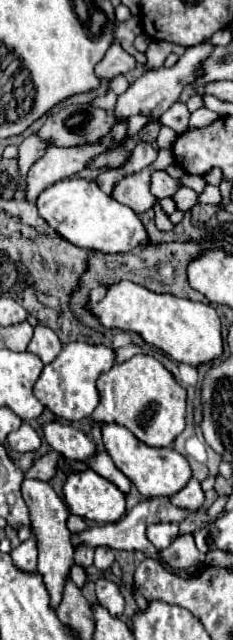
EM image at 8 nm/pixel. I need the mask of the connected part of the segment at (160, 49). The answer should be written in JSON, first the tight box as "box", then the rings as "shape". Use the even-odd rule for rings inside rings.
{"box":[145,41,186,71],"shape":[[[151,41],[151,43],[149,43],[149,49],[145,51],[145,57],[147,57],[145,71],[149,71],[149,69],[159,69],[169,53],[182,55],[185,50],[186,47],[177,46],[175,43],[169,41]]]}

